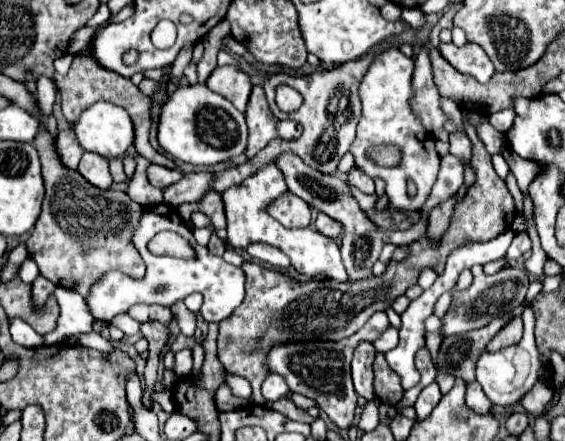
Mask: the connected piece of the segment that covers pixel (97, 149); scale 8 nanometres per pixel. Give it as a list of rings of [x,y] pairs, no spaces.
[[[104,101],[84,109],[74,123],[74,131],[84,151],[98,153],[106,159],[122,157],[134,141],[134,127],[128,113]]]

